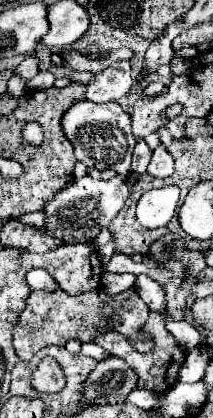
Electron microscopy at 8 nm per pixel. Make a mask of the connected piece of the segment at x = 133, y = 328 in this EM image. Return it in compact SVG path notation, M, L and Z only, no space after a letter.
M62 288L56 290L34 290L26 300L24 312L16 322L16 354L20 360L32 360L36 352L46 346L64 346L68 340L94 342L98 332L116 330L128 340L134 340L138 348L140 328L148 320L148 306L140 300L134 288L116 294L114 298L104 292L104 288L84 292L80 296L70 296Z

